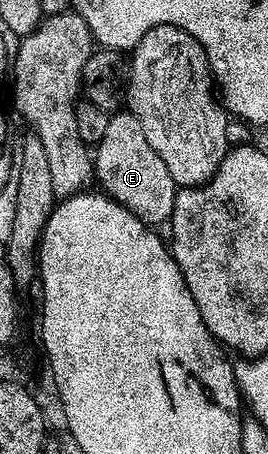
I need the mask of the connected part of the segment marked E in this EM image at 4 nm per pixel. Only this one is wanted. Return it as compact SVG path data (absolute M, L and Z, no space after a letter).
M117 112L110 117L103 140L96 144L93 168L96 181L101 181L100 189L123 204L123 208L139 216L139 220L157 228L160 227L160 222L168 223L172 219L178 184L171 180L167 164L159 160L159 152L155 152L151 144L147 144L143 124L139 124L133 113Z

